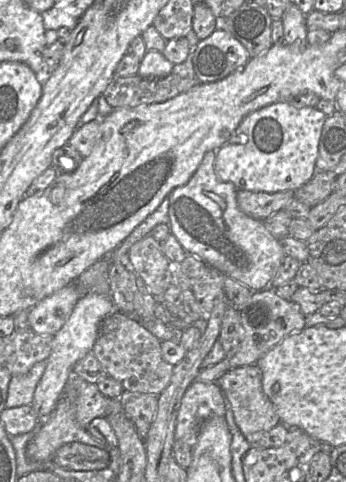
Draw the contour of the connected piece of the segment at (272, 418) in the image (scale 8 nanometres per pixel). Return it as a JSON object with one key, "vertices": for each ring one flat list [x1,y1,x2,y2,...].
{"vertices":[[256,364,231,369,216,384,231,407,237,427,251,445,281,423,272,402,263,391,262,372]]}

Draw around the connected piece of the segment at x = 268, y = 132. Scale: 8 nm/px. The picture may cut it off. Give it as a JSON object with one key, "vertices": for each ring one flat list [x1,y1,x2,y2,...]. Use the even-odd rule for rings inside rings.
{"vertices":[[287,102,272,103,248,114,216,154,215,172,218,178,233,183,238,190,267,193,295,191,316,172,319,142,326,117,316,107,296,108]]}

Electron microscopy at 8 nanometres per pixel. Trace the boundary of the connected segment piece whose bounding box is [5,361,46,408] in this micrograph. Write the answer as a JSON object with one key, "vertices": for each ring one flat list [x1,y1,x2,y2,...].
{"vertices":[[46,361,36,363,26,374,13,375,8,385,5,408,32,404,37,384,46,368]]}

